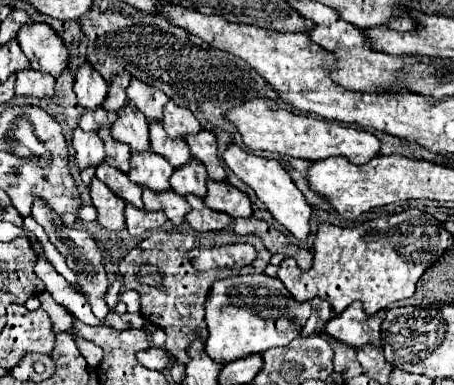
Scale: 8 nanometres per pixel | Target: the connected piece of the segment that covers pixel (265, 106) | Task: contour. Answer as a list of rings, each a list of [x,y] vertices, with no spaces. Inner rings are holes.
[[[251,99],[249,103],[243,103],[241,107],[229,111],[229,119],[241,133],[243,143],[253,151],[263,149],[309,161],[321,161],[327,157],[345,155],[355,165],[369,163],[369,159],[373,159],[381,151],[381,141],[371,131],[357,127],[343,127],[339,123],[317,119],[313,115],[295,115],[287,109],[281,109],[277,103],[269,99]]]

